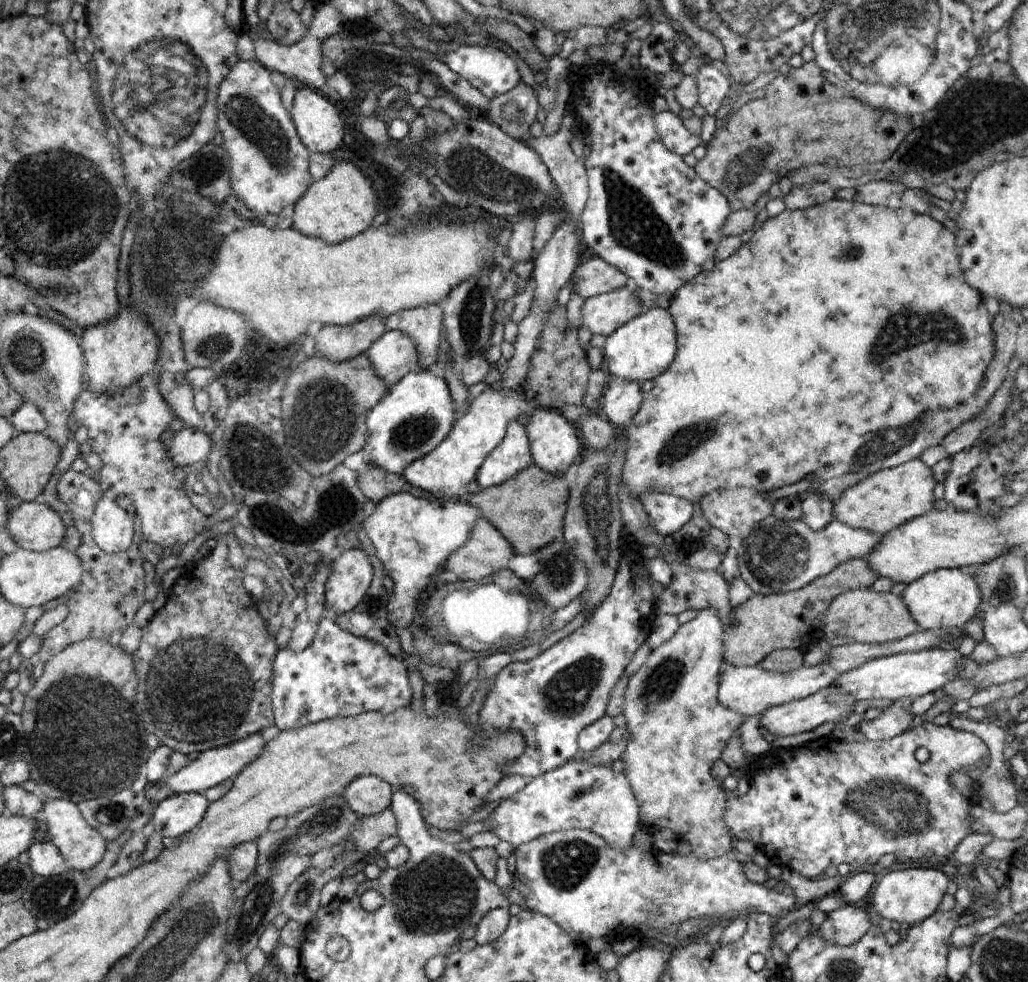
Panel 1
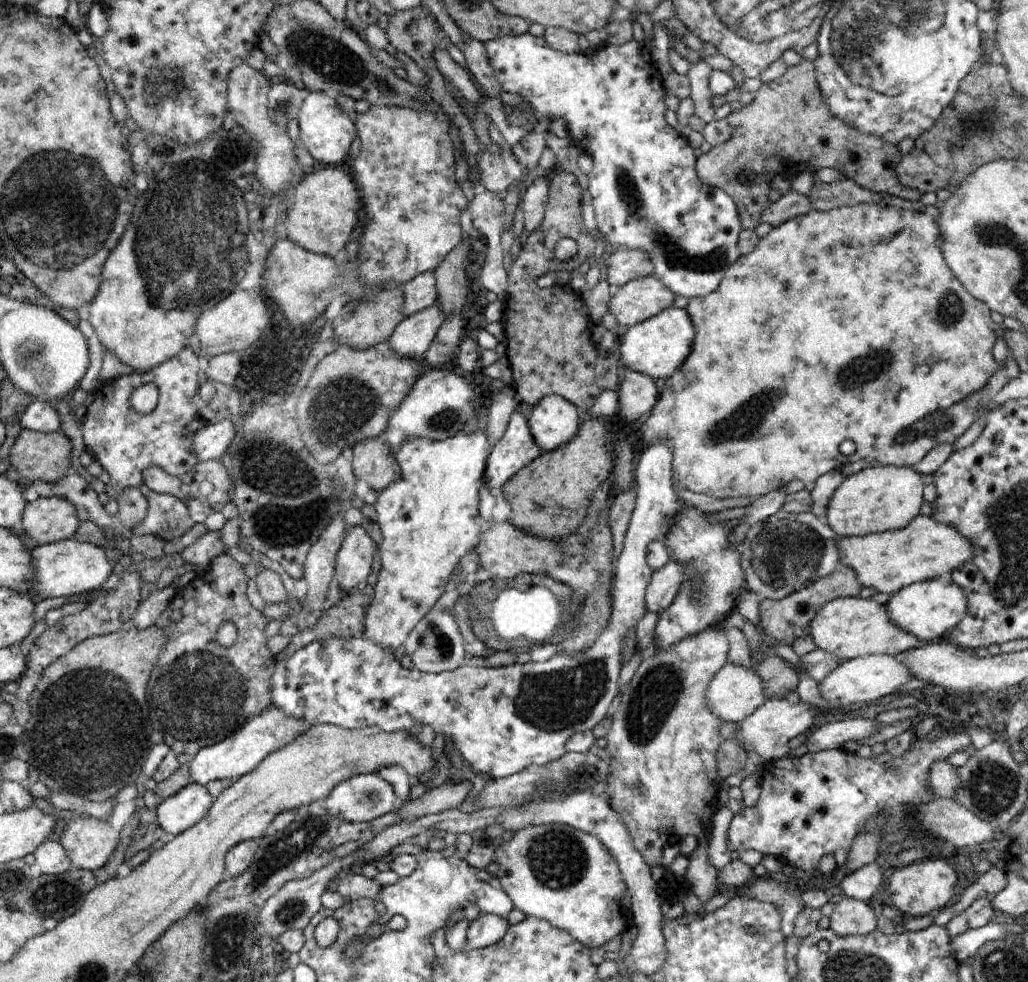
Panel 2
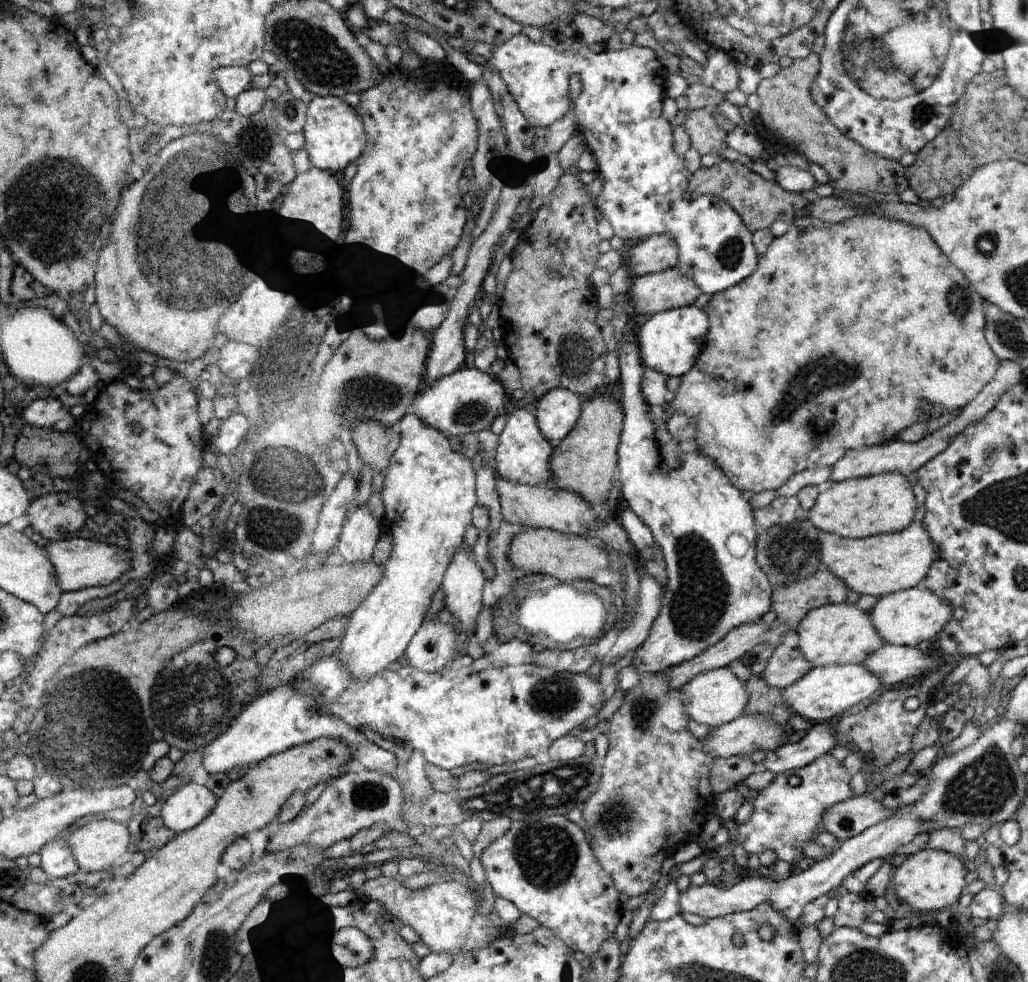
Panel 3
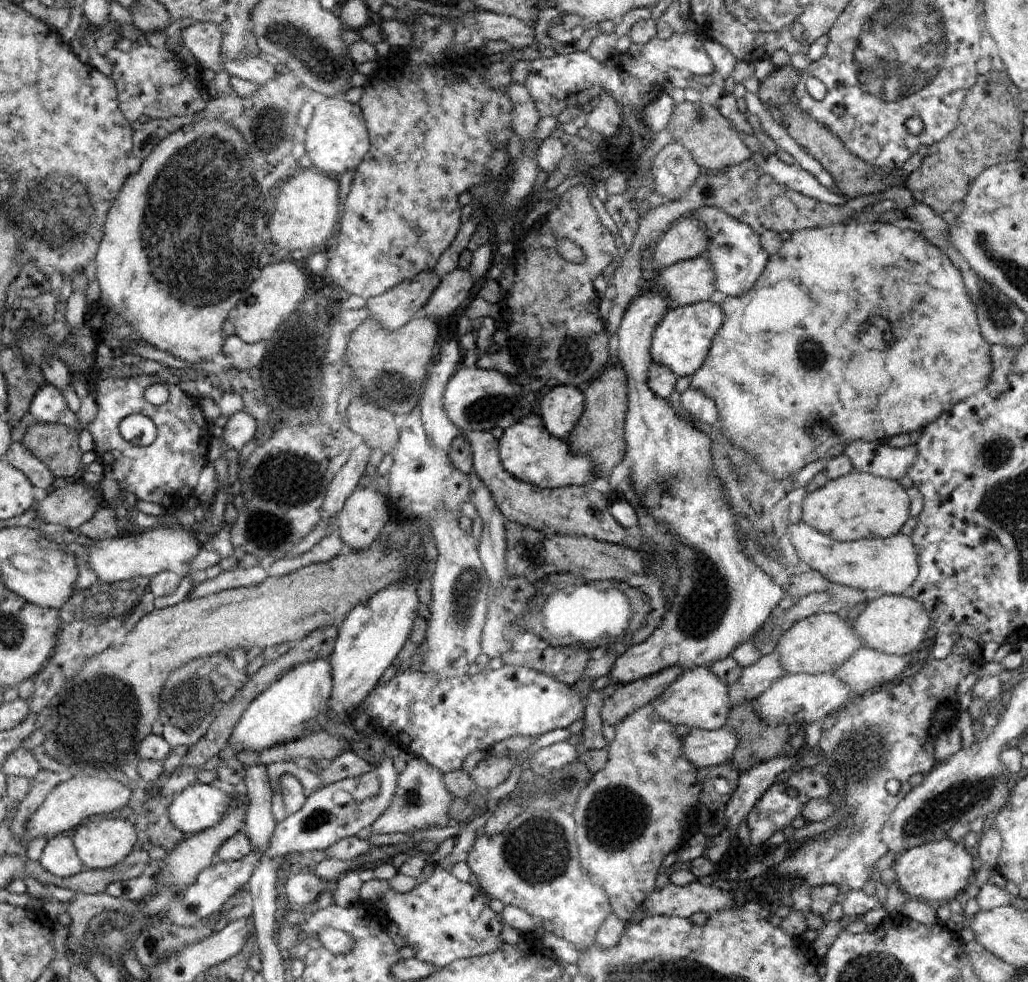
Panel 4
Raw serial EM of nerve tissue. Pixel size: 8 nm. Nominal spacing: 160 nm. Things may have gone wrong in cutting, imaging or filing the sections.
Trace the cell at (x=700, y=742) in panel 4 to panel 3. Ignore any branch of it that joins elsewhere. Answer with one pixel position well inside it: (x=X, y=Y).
(x=749, y=733)

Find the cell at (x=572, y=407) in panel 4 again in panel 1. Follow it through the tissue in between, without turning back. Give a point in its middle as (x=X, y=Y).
(x=554, y=445)

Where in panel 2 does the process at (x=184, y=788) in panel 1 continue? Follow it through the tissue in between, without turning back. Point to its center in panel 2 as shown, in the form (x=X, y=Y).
(x=237, y=756)

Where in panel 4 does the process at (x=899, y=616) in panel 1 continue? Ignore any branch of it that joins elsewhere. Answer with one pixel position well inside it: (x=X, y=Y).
(x=822, y=643)

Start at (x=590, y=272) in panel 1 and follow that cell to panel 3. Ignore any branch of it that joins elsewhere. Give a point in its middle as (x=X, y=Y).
(x=659, y=254)

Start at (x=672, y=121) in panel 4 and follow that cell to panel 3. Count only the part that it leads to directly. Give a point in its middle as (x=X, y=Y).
(x=706, y=136)

